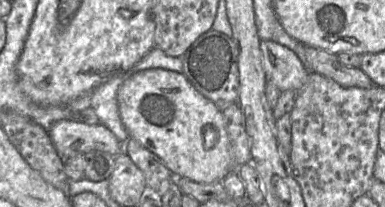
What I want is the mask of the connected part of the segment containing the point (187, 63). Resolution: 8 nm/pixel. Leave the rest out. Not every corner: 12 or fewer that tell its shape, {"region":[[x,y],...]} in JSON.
{"region":[[210,29],[181,56],[187,80],[218,108],[238,102],[238,47]]}

